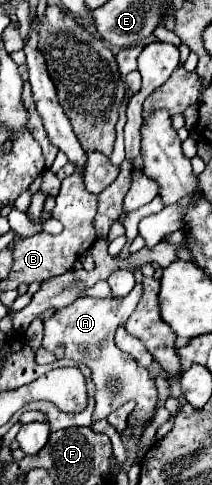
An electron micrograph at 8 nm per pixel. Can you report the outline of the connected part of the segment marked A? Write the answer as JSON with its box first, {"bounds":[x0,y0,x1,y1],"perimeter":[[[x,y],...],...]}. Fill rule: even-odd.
{"bounds":[43,283,157,421],"perimeter":[[[135,283],[133,291],[123,299],[95,299],[95,297],[81,297],[73,305],[59,309],[53,317],[45,319],[45,335],[43,347],[51,351],[57,359],[73,359],[85,363],[93,373],[95,383],[95,413],[93,421],[105,419],[111,411],[119,405],[127,403],[129,399],[137,401],[137,415],[141,419],[151,419],[155,413],[157,403],[157,389],[155,381],[149,377],[147,369],[141,367],[129,353],[117,349],[113,335],[119,325],[123,325],[133,309],[141,299],[141,283]]]}

